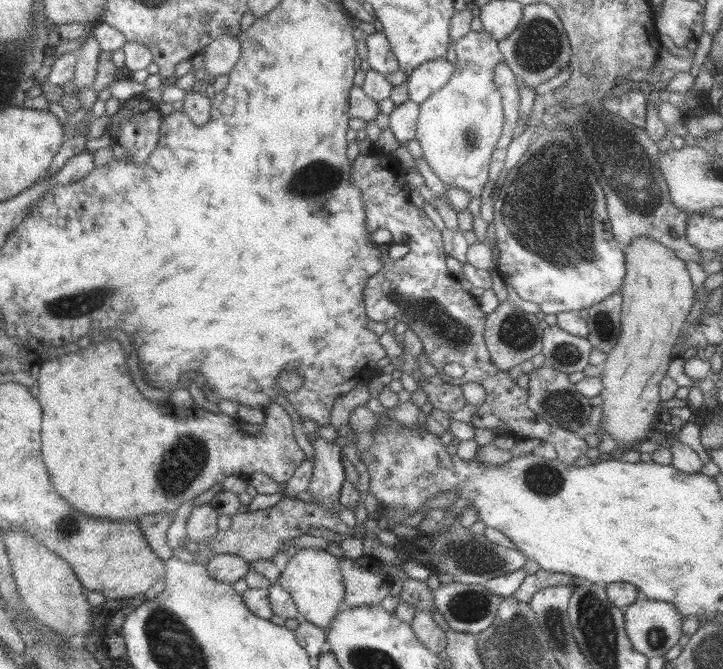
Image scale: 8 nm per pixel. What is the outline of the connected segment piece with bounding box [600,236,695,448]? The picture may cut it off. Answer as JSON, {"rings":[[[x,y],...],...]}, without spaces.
{"rings":[[[640,236],[622,247],[626,272],[621,286],[621,330],[618,343],[604,361],[601,426],[618,447],[634,448],[647,440],[653,418],[660,411],[659,382],[667,376],[674,358],[671,350],[692,310],[695,292],[686,263],[658,241]]]}

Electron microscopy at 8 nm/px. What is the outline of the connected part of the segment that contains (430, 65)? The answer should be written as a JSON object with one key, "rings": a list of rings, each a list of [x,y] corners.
{"rings":[[[446,58],[418,65],[405,81],[408,88],[408,100],[420,104],[432,96],[450,80],[454,69],[456,69],[455,64],[447,61]]]}

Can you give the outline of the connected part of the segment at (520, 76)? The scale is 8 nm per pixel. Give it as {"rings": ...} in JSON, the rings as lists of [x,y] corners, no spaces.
{"rings":[[[542,3],[523,5],[520,23],[506,39],[498,41],[498,48],[517,82],[532,90],[566,68],[572,56],[569,38],[554,8]]]}

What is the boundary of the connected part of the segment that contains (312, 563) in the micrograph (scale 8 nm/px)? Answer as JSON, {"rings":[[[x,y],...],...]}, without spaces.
{"rings":[[[300,548],[293,554],[281,572],[277,583],[290,594],[300,617],[327,631],[332,618],[344,601],[344,577],[338,567],[338,557],[326,550]]]}

